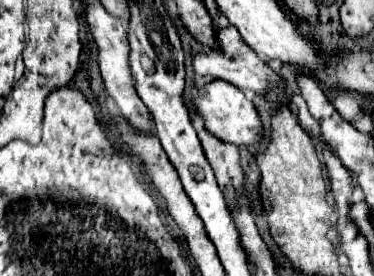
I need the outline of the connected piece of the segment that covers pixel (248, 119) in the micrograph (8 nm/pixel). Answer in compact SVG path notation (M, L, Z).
M225 80L209 82L203 88L199 88L199 94L193 98L193 102L195 102L197 114L201 114L205 120L205 128L219 140L231 142L237 146L251 146L263 138L263 122L253 102L249 102L237 86L231 86Z

